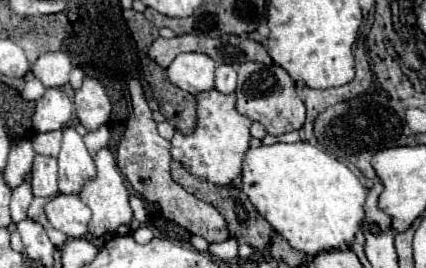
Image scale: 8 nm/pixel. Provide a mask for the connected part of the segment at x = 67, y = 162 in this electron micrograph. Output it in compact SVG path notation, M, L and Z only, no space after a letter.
M72 128L62 130L62 150L58 154L58 188L62 194L78 194L82 184L94 176L94 160L84 146L84 138Z

